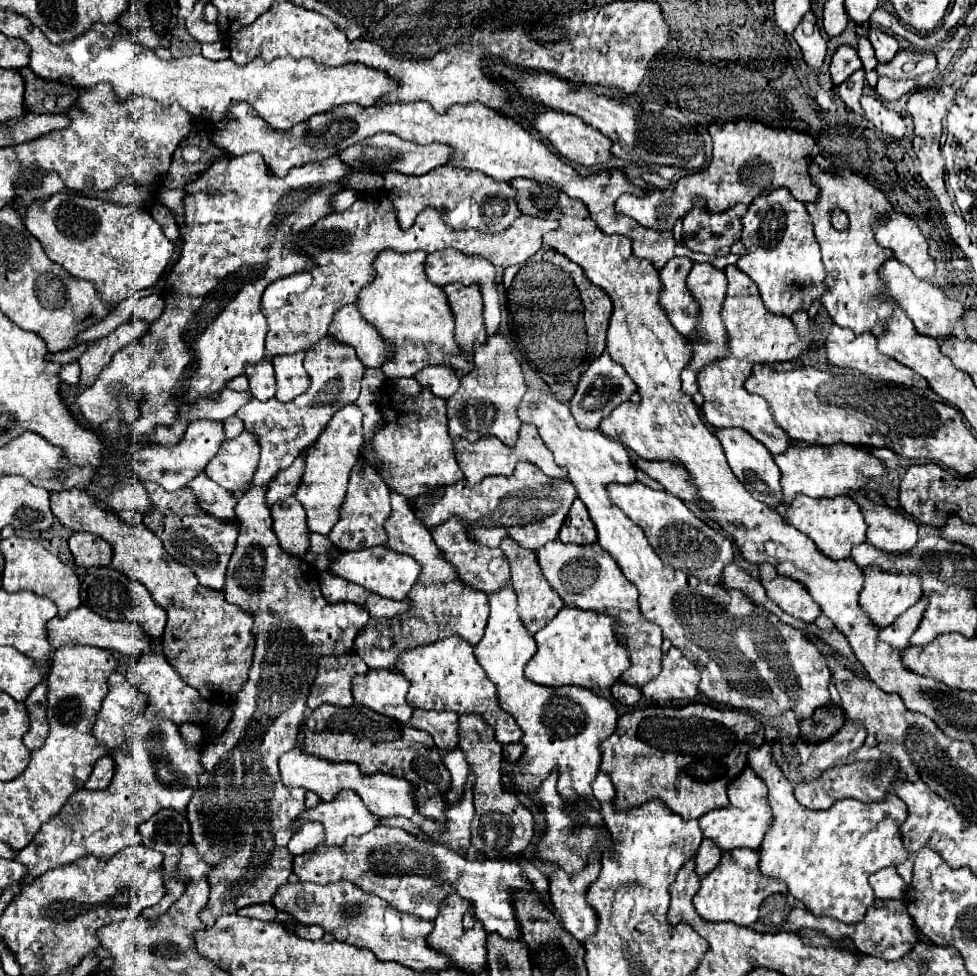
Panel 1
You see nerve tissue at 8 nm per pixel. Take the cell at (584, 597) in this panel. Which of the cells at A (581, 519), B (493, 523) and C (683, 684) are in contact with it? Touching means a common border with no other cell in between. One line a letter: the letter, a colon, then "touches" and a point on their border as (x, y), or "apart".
A: touches (576, 543)
B: touches (546, 543)
C: touches (657, 674)

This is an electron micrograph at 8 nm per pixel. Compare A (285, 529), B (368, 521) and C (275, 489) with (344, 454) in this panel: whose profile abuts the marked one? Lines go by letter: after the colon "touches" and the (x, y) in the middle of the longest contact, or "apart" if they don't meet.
A: touches (304, 510)
B: touches (344, 497)
C: touches (302, 473)

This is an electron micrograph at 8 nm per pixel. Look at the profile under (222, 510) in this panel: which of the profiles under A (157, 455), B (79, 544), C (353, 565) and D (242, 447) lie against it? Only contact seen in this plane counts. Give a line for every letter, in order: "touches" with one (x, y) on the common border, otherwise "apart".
A: touches (194, 477)
B: apart
C: apart
D: touches (218, 483)

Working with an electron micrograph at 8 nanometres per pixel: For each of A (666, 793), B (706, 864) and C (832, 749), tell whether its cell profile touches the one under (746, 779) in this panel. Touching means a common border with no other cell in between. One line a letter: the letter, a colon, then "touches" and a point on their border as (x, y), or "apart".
A: touches (727, 795)
B: touches (714, 842)
C: apart

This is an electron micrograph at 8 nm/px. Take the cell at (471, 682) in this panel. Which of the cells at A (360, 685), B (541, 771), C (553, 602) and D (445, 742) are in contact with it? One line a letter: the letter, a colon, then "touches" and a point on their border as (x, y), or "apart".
A: touches (408, 690)
B: touches (497, 694)
C: apart
D: touches (445, 710)

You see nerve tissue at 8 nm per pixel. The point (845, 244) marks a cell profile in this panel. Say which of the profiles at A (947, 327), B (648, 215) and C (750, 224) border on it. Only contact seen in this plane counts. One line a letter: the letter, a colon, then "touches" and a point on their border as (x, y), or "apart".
A: touches (886, 282)
B: touches (814, 181)
C: touches (819, 251)

